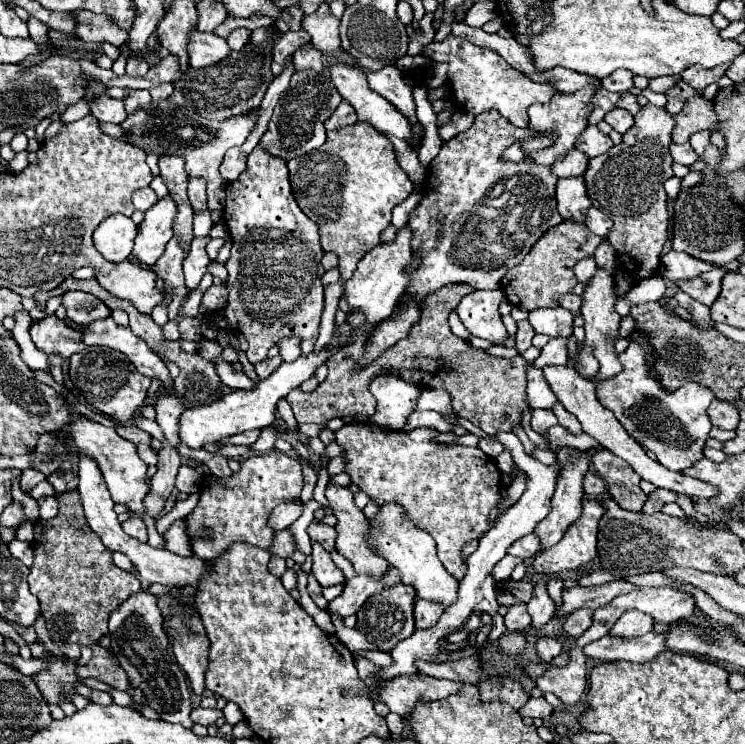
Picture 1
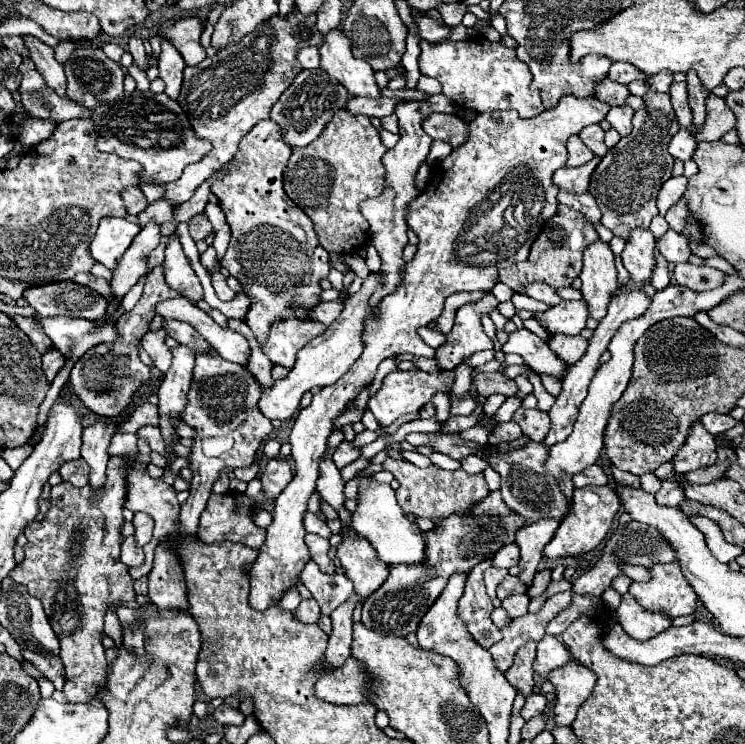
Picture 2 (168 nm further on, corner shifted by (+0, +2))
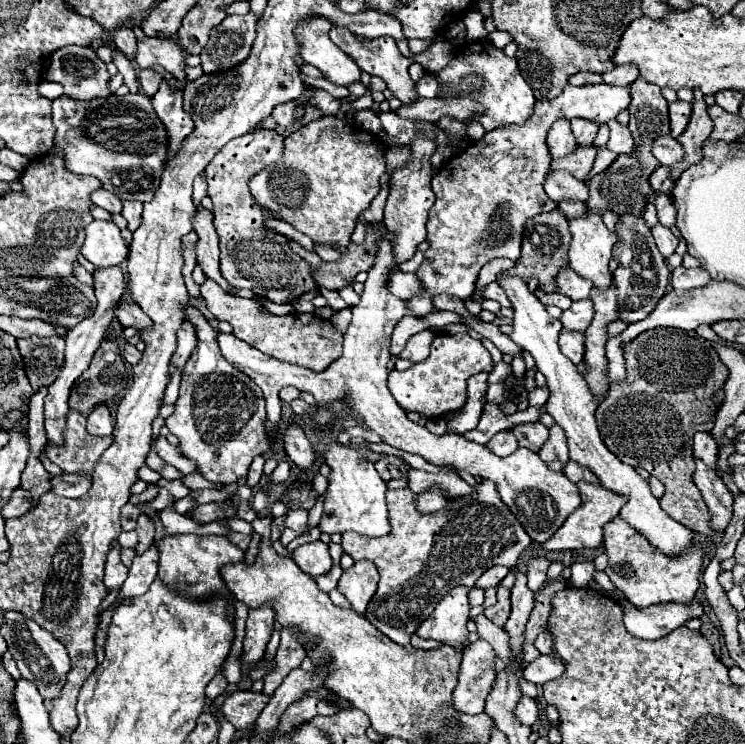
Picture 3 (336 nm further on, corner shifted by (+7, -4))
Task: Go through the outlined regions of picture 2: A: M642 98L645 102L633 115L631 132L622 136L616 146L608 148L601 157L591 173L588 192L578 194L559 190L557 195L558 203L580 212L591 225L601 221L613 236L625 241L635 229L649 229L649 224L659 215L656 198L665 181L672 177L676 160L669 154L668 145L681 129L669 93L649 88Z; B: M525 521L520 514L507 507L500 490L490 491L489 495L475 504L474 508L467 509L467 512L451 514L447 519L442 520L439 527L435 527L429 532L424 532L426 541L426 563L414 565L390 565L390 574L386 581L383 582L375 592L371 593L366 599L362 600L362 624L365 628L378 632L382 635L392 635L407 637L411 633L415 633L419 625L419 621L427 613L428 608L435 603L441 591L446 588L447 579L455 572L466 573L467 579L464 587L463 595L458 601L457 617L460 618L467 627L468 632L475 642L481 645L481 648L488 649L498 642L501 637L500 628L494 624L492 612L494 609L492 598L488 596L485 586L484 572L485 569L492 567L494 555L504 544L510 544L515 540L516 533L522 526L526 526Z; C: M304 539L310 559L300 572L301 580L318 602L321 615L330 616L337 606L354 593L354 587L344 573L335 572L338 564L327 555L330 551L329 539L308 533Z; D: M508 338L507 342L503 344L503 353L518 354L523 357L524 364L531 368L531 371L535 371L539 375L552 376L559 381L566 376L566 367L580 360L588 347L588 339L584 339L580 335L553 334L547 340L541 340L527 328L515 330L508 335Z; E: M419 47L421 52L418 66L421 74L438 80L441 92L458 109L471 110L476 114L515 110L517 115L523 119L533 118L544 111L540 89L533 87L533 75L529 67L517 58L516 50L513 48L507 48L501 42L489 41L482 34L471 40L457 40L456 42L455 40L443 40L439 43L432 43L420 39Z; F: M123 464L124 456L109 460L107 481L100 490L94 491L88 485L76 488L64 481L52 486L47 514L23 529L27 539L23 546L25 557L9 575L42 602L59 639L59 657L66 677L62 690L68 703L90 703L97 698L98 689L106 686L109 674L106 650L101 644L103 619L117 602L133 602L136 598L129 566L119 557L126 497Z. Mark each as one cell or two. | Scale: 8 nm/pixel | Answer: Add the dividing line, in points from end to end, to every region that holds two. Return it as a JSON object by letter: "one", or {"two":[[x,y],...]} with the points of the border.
{"A":{"two":[[588,191],[596,201],[601,220]]},"B":{"two":[[493,555],[488,555],[466,573]]},"C":{"two":[[309,559],[325,573],[335,573]]},"D":{"two":[[546,340],[550,349],[566,366]]},"E":"one","F":"one"}

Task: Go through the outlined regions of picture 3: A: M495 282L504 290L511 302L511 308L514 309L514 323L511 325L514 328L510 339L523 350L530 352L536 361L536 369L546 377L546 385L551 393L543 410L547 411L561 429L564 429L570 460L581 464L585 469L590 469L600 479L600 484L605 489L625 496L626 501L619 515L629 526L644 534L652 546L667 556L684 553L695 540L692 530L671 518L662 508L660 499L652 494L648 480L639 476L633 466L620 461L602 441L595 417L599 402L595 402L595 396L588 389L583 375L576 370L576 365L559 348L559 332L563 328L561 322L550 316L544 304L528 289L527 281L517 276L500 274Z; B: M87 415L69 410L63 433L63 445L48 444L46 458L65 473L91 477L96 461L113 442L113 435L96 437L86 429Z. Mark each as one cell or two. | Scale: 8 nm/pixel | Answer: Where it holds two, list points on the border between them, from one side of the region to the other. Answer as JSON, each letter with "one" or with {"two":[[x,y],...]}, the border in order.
{"A":"one","B":"one"}

